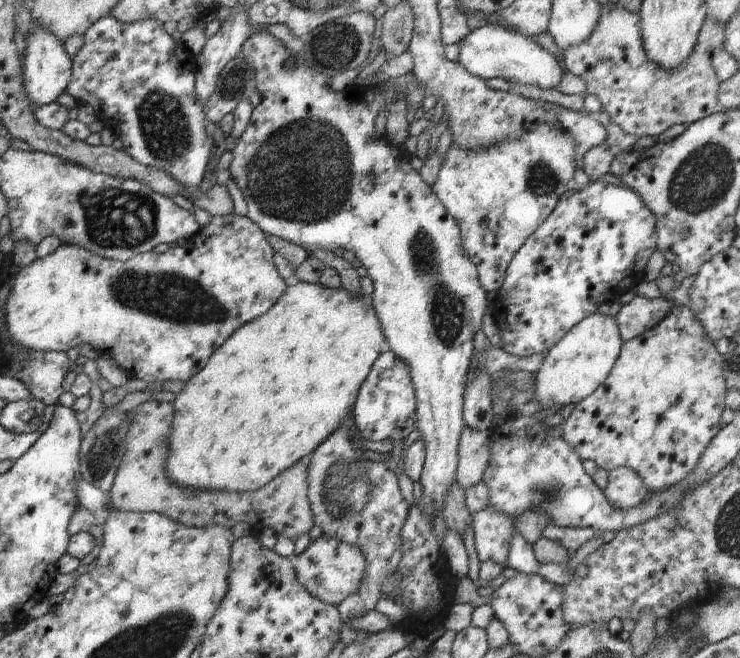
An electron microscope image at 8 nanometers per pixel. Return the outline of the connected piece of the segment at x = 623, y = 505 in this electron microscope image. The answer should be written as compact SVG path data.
M618 467L609 471L603 494L613 507L626 510L638 506L648 496L648 491L644 479L635 470Z

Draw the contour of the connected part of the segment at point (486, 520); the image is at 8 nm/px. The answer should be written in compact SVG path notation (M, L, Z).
M484 507L471 517L474 542L480 562L496 561L507 566L514 522L504 513Z

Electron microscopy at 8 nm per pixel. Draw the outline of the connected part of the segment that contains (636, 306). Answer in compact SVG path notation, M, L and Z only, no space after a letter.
M635 294L633 300L622 304L614 318L620 338L623 342L629 341L660 324L671 313L673 304L674 301L666 297L649 299Z

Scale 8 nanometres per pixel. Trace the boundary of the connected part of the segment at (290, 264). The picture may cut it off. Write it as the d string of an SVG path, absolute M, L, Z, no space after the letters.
M265 232L264 236L266 236L266 241L272 247L273 261L279 275L285 282L288 282L288 278L294 278L298 266L311 254L308 254L303 248L296 246L294 243L272 236L268 232Z

